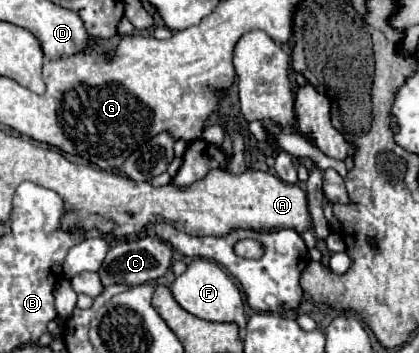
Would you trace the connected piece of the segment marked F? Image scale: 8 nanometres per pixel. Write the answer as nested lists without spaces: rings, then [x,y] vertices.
[[[204,258],[193,260],[187,266],[187,270],[175,280],[175,284],[171,286],[171,292],[175,300],[179,302],[179,306],[185,308],[189,314],[201,320],[209,320],[209,322],[233,322],[239,326],[241,336],[243,336],[248,319],[242,294],[231,277],[223,272],[217,263]]]

